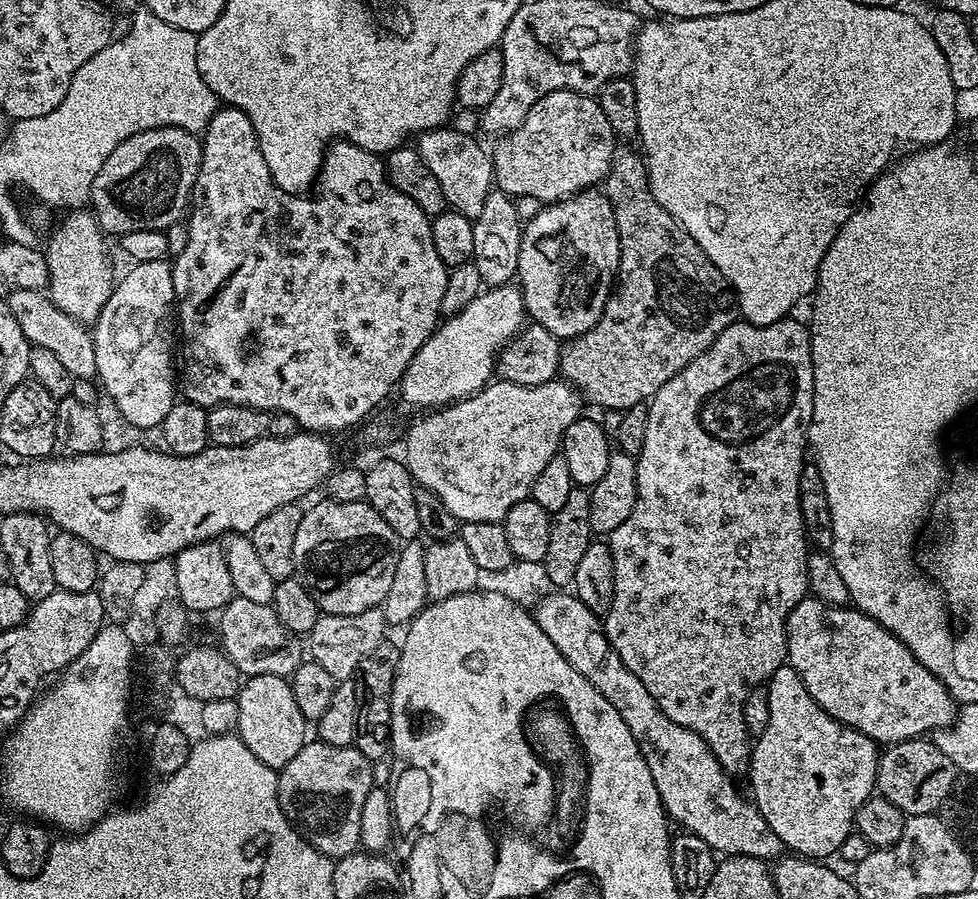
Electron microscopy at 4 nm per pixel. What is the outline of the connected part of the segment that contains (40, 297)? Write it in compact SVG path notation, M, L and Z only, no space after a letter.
M32 288L24 291L13 289L6 299L8 308L22 329L23 336L33 347L53 351L57 359L65 365L66 370L69 370L73 379L91 380L97 377L92 336L85 325L79 320L70 318L53 303L50 296L39 289Z

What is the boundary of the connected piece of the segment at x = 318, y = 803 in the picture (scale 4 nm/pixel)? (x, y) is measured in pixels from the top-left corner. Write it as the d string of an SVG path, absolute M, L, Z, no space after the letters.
M319 738L306 742L286 766L279 769L276 781L278 782L278 802L286 814L286 818L294 825L297 832L303 836L304 841L314 850L324 856L339 858L349 856L351 852L361 847L362 833L362 806L366 802L366 794L374 787L372 780L373 761L367 760L355 746L330 746L323 744Z

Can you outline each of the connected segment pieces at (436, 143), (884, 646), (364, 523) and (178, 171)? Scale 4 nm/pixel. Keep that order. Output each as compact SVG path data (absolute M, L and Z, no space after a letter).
M453 126L431 128L429 132L419 133L414 140L415 150L422 162L426 162L426 166L430 166L430 174L438 178L438 186L442 186L442 194L446 194L448 208L471 221L482 214L482 206L494 188L492 157L476 140L475 135L460 133Z
M806 598L798 602L794 610L790 610L786 638L787 663L800 675L806 690L810 690L810 698L814 698L814 702L818 702L826 714L866 734L877 745L887 746L903 740L924 738L939 729L950 727L956 721L957 701L953 700L948 687L938 679L936 673L926 670L926 666L914 658L911 650L893 632L886 630L886 626L855 606L836 607L815 598Z
M327 498L308 506L298 524L294 538L294 572L308 593L314 598L316 607L325 615L358 614L363 610L379 607L385 600L398 554L402 547L401 538L392 530L386 520L368 502L340 503Z
M155 128L126 138L102 162L102 170L94 178L90 208L101 232L119 238L130 234L130 230L162 232L177 223L189 207L201 162L202 140L194 132Z

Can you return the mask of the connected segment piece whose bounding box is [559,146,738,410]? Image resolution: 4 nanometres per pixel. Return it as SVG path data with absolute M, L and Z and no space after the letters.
M618 146L612 165L602 181L602 191L614 210L614 222L620 235L620 270L612 294L604 307L604 316L586 334L574 337L563 345L559 375L571 384L585 401L600 408L627 410L636 404L651 401L652 396L674 374L678 374L698 354L702 354L726 330L737 323L736 294L727 278L706 258L702 246L686 234L670 213L654 198L648 188L648 166L632 146Z

